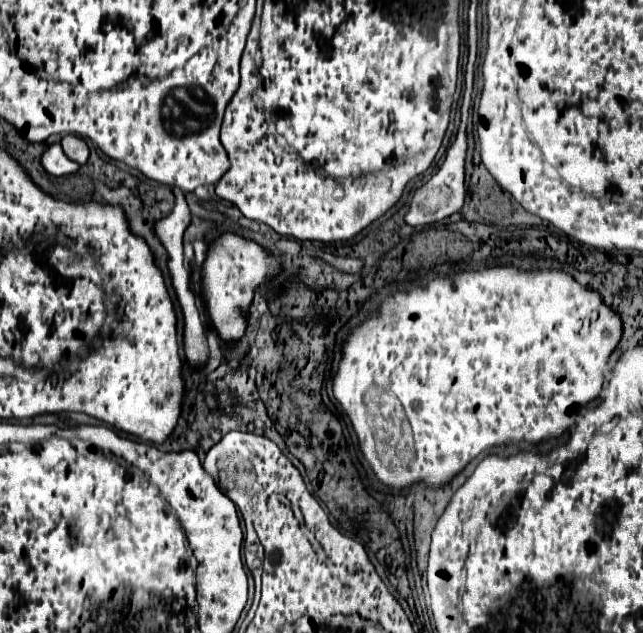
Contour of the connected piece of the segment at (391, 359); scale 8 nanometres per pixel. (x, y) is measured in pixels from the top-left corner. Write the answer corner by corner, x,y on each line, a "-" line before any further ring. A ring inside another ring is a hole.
515,265
485,267
477,271
459,271
447,277
435,277
423,287
413,287
409,291
391,293
373,315
365,317
355,329
349,331
347,339
341,345
339,369
333,377
333,395
341,411
351,419
351,425
359,439
359,449
369,461
377,481
387,485
393,493
423,483
427,489
441,489
451,483
479,453
491,447
505,447
511,443
529,443
539,445
549,439
561,437
573,423
575,415
595,401
603,389
607,361
617,349
623,335
623,321
617,311
613,311
595,289
589,289
575,281
571,275
557,269
539,269
539,271
521,271
-
375,397
375,415
371,413
371,399
-
403,411
411,427
411,443
403,443

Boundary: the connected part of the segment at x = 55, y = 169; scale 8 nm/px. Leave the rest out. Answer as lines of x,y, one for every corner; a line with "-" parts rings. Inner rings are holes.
51,143
47,147
47,151
41,155
41,165
47,173
51,173
55,177
69,175
79,169
77,163
71,163
71,159
67,159
67,155
63,155
63,149
59,147
59,143

